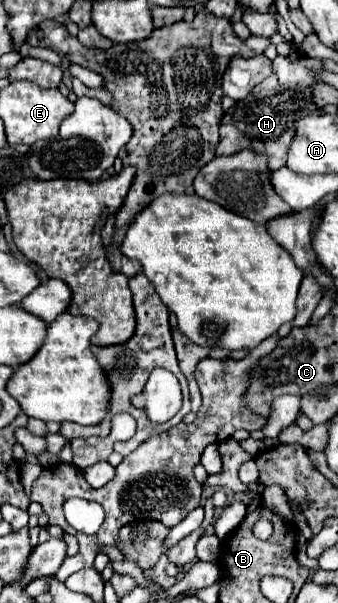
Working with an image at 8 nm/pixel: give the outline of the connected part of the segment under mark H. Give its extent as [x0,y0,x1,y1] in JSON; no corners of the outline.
[215,55,321,169]

